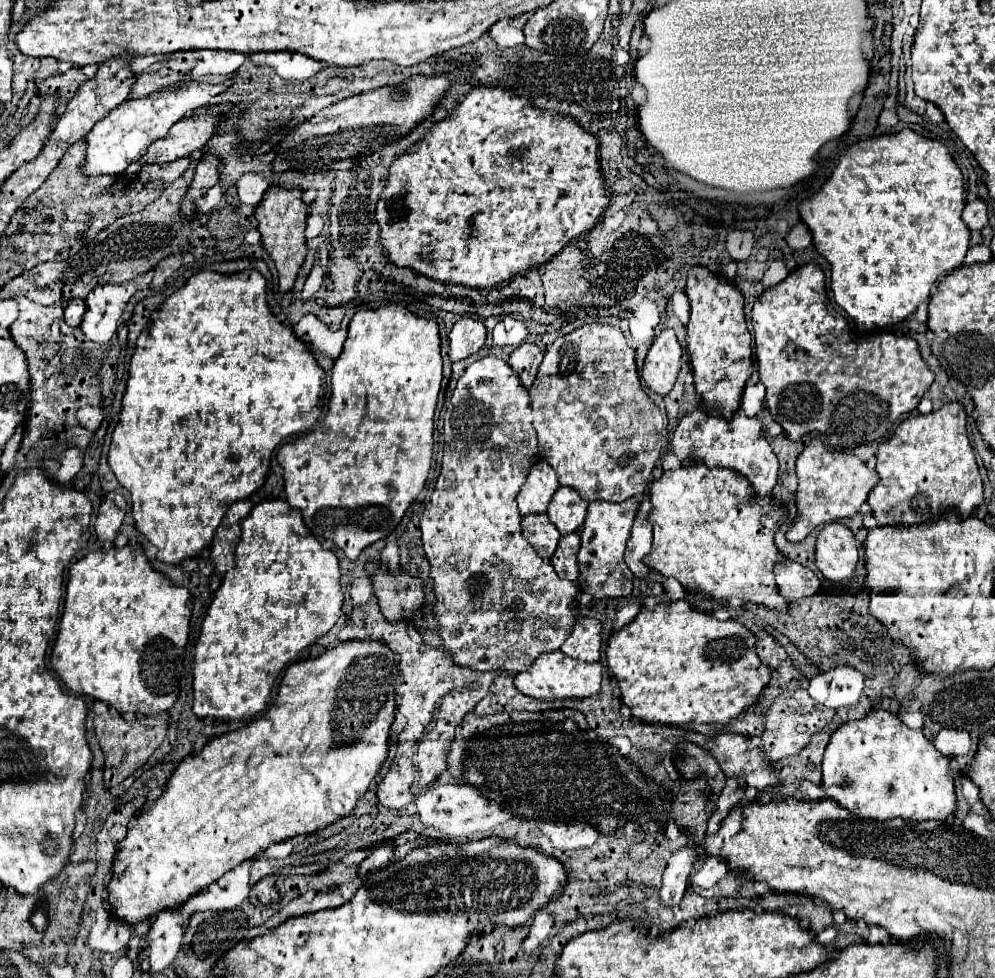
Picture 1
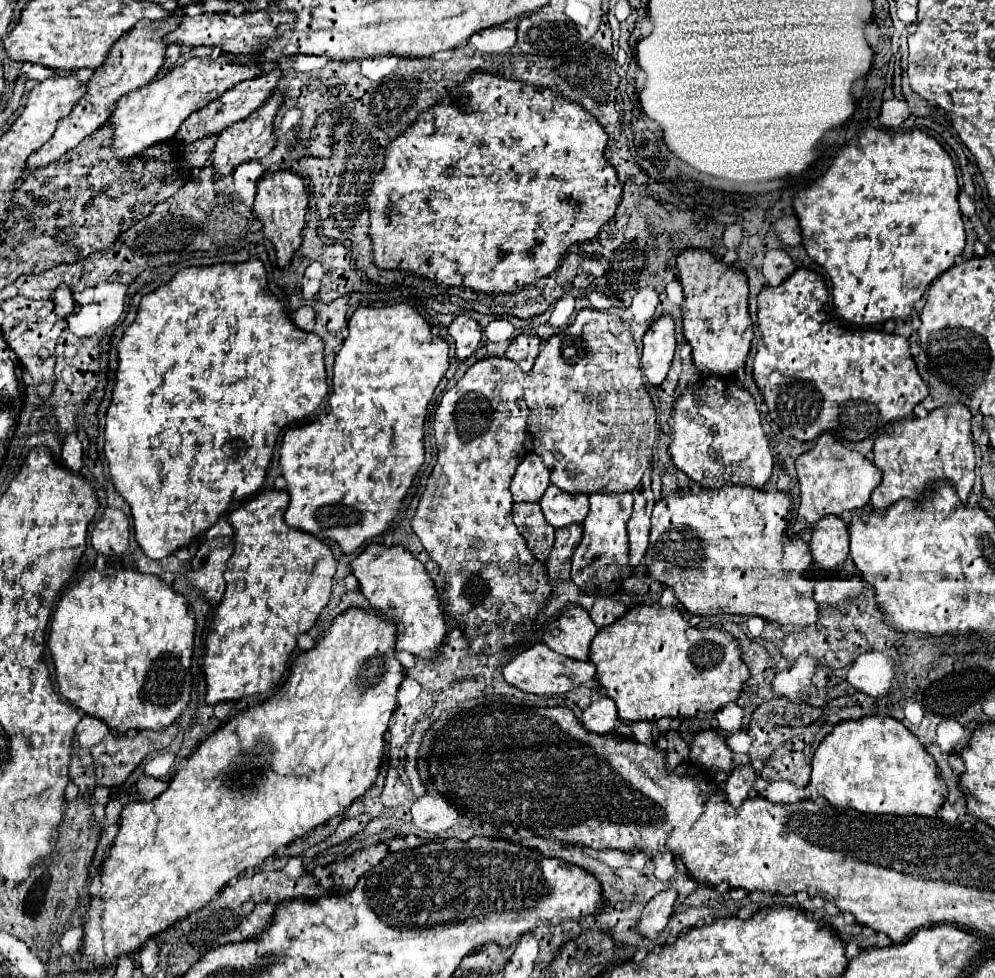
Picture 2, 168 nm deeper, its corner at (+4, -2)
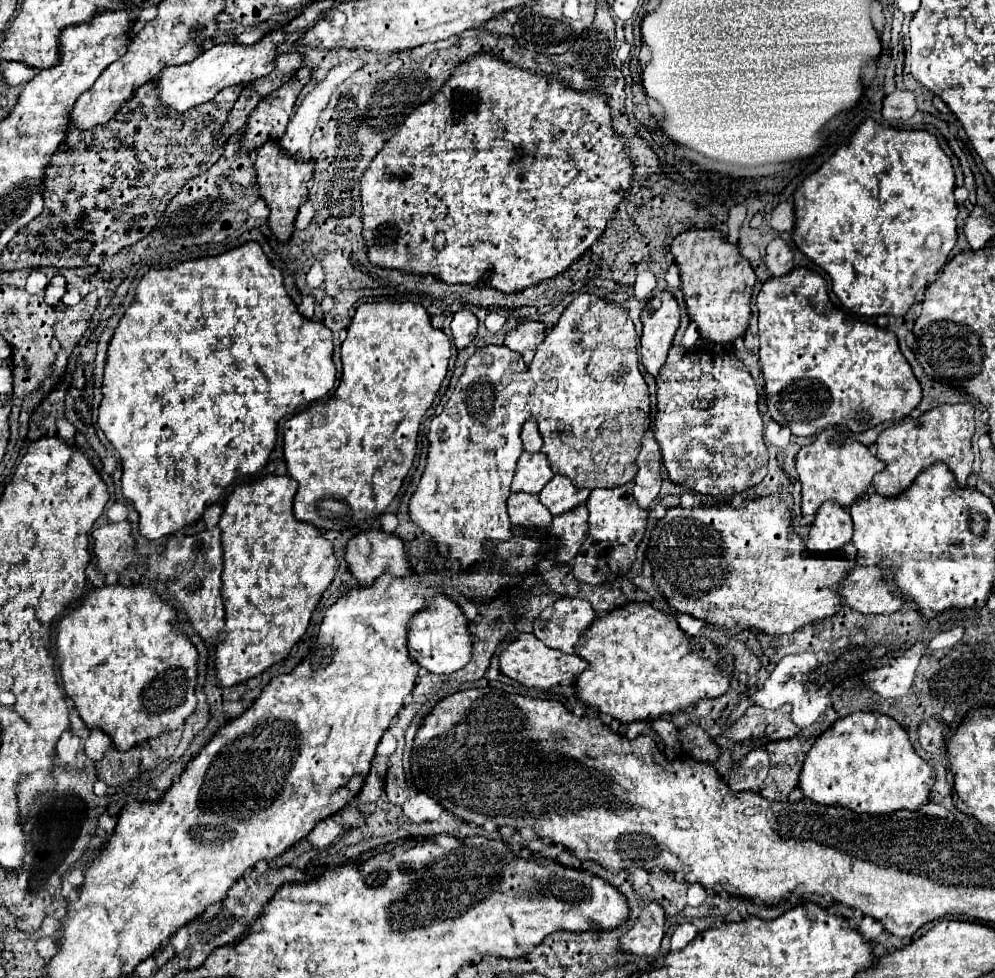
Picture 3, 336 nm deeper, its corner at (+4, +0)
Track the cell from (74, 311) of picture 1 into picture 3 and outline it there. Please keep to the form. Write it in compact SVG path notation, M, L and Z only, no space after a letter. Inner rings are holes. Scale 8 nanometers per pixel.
M56 274L46 288L46 298L44 300L46 300L48 306L56 308L56 306L60 306L64 294L66 294L66 280L64 280L62 274Z

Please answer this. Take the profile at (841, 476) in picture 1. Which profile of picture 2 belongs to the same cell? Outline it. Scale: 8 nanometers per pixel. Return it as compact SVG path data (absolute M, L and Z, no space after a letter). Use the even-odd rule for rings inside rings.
M828 432L818 438L818 444L812 450L798 456L796 472L800 482L800 508L796 524L792 528L796 534L804 528L812 528L820 518L828 514L840 516L846 510L852 512L856 508L864 508L870 502L872 490L882 480L882 474L872 460L868 460L856 450L842 446Z

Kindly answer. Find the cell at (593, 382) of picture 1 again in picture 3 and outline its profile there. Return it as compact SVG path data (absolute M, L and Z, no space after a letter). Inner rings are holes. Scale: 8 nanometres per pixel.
M580 294L546 334L530 362L531 416L536 418L544 440L542 454L546 454L552 472L570 478L574 486L590 490L616 488L636 478L636 456L650 428L650 392L638 368L636 344L636 330L628 310L596 294Z

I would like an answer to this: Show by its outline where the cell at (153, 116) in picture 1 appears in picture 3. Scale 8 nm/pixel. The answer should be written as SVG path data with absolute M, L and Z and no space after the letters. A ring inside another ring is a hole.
M292 20L284 30L276 30L262 40L258 40L252 46L240 46L240 44L218 44L212 46L210 50L202 52L196 60L182 64L182 66L172 66L164 68L158 76L158 100L162 108L176 110L176 112L186 112L194 106L200 106L208 100L212 100L220 90L236 84L248 84L256 78L268 76L274 68L274 58L276 58L276 48L280 42L284 42L284 32L296 30L298 20Z

